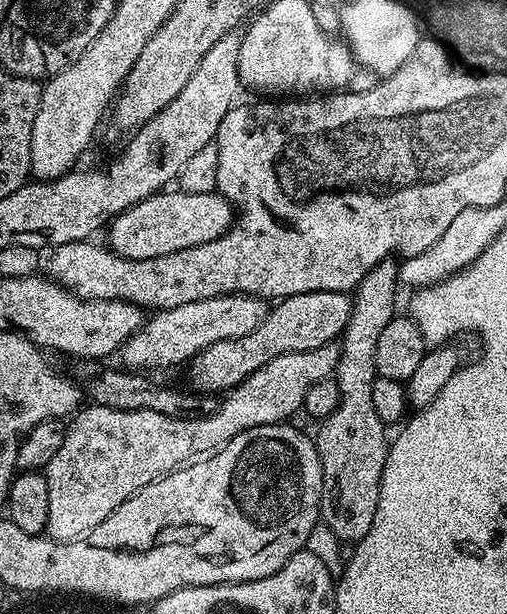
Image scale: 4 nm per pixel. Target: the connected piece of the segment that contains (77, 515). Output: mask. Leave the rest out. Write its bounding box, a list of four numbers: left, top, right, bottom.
[43,343,341,542]

